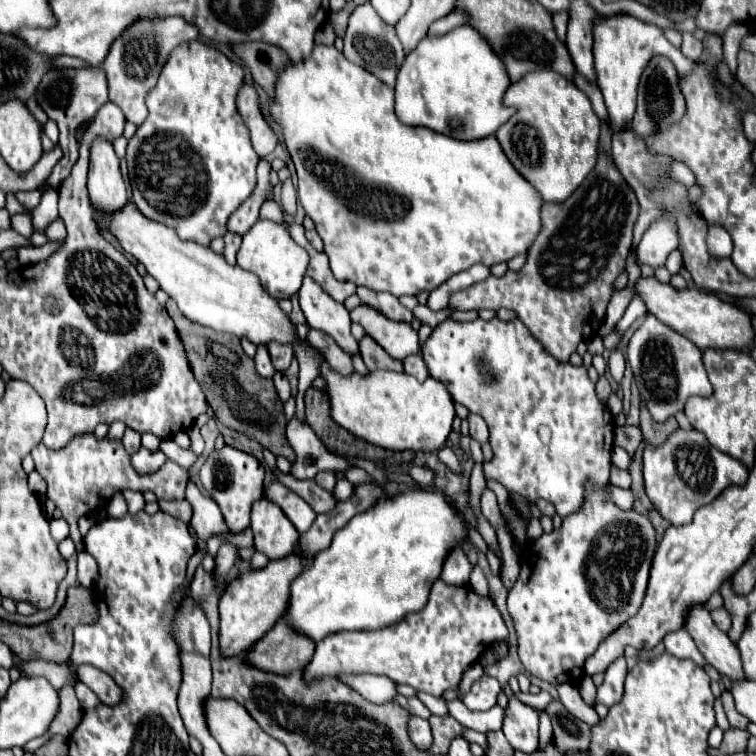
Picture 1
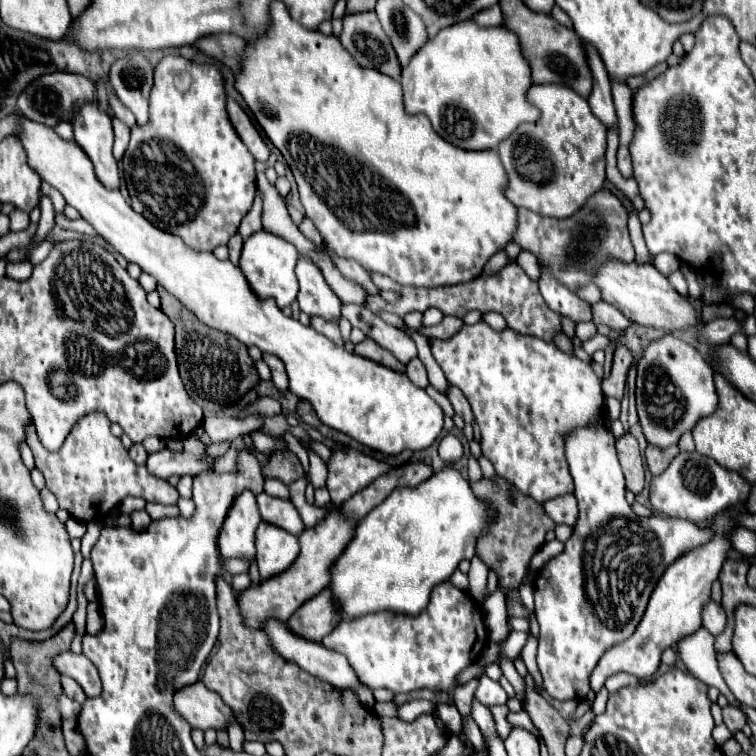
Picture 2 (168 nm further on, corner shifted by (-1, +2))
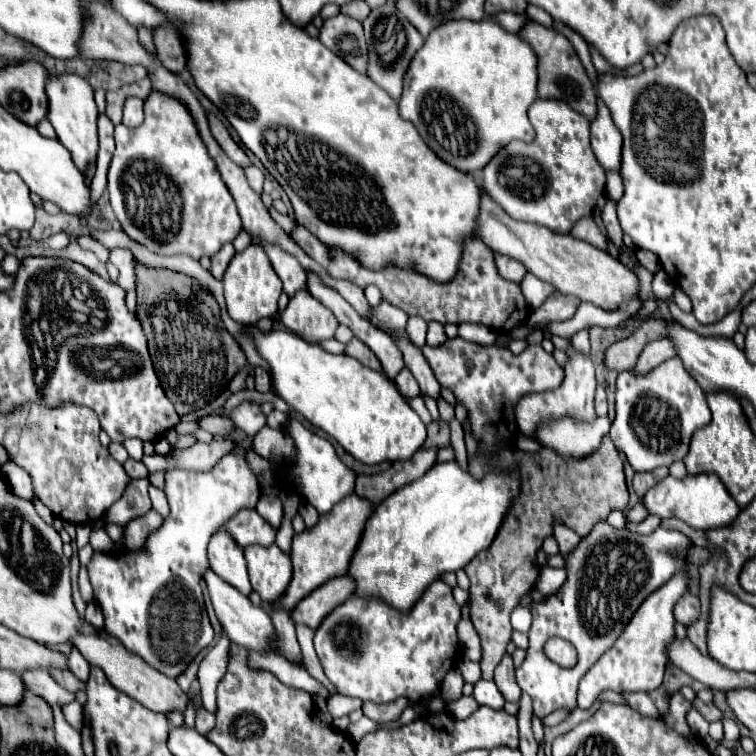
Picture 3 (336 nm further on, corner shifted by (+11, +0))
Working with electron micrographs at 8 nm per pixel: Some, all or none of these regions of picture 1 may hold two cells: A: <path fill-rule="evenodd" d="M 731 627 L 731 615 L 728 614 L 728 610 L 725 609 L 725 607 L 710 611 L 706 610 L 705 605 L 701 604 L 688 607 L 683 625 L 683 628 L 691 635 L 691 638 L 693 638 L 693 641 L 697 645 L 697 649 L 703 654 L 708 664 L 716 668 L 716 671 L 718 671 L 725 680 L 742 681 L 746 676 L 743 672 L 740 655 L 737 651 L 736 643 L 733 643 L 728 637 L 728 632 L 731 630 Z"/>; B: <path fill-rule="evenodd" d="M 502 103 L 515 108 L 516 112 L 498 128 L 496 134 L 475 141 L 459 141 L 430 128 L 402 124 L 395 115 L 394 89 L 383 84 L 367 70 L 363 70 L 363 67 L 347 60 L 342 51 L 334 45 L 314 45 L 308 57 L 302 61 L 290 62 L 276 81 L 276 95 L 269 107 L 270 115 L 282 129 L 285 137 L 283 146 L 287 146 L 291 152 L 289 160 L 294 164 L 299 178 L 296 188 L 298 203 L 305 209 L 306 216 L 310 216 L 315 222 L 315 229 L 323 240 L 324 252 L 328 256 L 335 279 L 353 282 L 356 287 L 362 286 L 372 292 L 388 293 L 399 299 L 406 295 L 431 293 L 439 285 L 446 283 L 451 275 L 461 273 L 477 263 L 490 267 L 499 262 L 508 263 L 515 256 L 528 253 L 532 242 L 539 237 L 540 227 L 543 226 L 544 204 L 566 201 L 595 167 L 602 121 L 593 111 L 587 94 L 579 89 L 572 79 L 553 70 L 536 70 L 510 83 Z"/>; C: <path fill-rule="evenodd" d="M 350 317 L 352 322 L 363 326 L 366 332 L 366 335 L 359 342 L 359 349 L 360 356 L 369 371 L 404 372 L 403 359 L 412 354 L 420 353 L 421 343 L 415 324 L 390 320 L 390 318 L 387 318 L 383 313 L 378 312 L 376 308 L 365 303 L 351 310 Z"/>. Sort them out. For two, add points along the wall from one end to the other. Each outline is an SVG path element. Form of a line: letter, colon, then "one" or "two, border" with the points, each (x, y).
A: two, border (710, 611), (710, 618), (720, 629), (727, 633)
B: two, border (494, 134), (507, 160), (534, 187), (545, 203)
C: two, border (366, 335), (370, 335), (389, 354), (402, 361)

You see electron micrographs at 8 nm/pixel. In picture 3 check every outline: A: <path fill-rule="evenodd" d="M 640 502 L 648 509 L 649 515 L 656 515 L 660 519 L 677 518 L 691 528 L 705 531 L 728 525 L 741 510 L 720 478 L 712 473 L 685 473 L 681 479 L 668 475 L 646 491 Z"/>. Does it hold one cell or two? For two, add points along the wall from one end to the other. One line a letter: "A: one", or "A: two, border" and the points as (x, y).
A: one

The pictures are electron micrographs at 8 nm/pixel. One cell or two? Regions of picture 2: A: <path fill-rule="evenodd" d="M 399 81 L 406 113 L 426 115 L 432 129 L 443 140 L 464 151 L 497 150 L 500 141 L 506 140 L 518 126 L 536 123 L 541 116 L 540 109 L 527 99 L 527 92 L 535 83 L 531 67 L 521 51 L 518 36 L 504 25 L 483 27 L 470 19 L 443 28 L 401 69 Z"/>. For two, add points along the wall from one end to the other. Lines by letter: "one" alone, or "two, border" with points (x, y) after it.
A: one

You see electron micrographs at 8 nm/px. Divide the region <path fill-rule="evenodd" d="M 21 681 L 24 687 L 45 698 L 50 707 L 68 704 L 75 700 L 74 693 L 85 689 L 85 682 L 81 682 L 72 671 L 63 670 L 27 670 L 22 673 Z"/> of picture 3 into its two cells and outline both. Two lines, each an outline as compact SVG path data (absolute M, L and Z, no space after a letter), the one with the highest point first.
M27 670L22 673L21 681L24 687L45 698L50 707L68 704L75 700L74 693L61 686L57 679L47 670Z
M49 670L49 672L57 679L61 686L69 690L70 693L76 693L76 691L85 689L85 682L81 682L72 671L63 670Z

